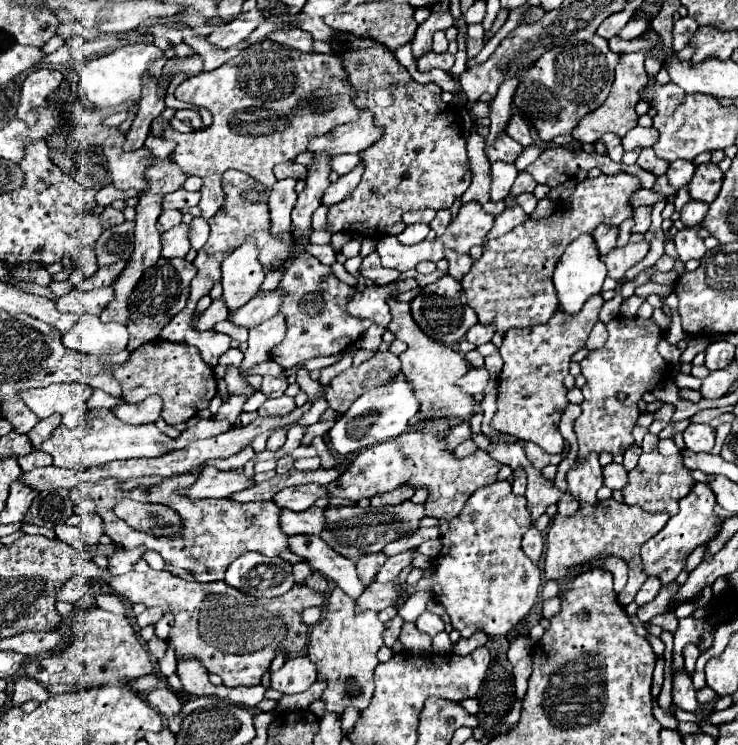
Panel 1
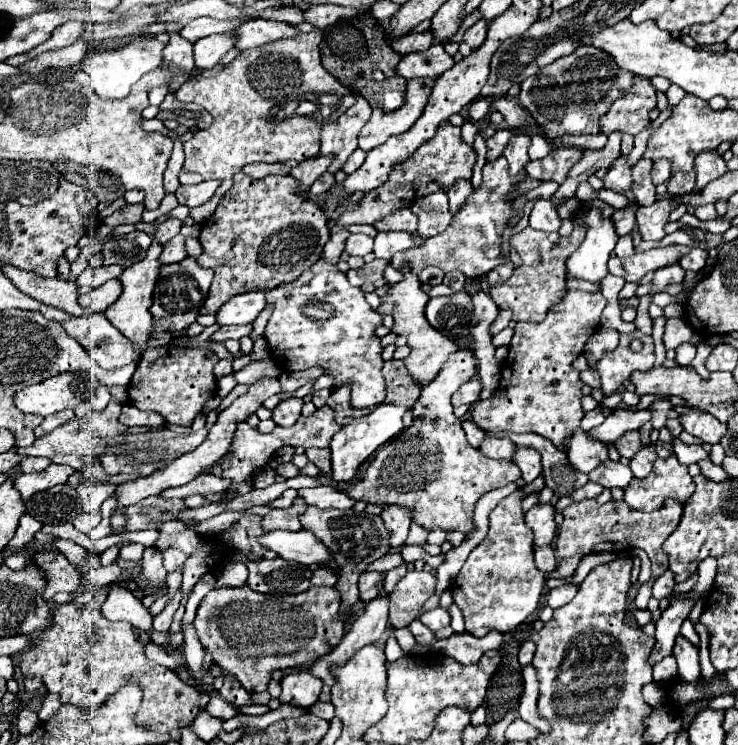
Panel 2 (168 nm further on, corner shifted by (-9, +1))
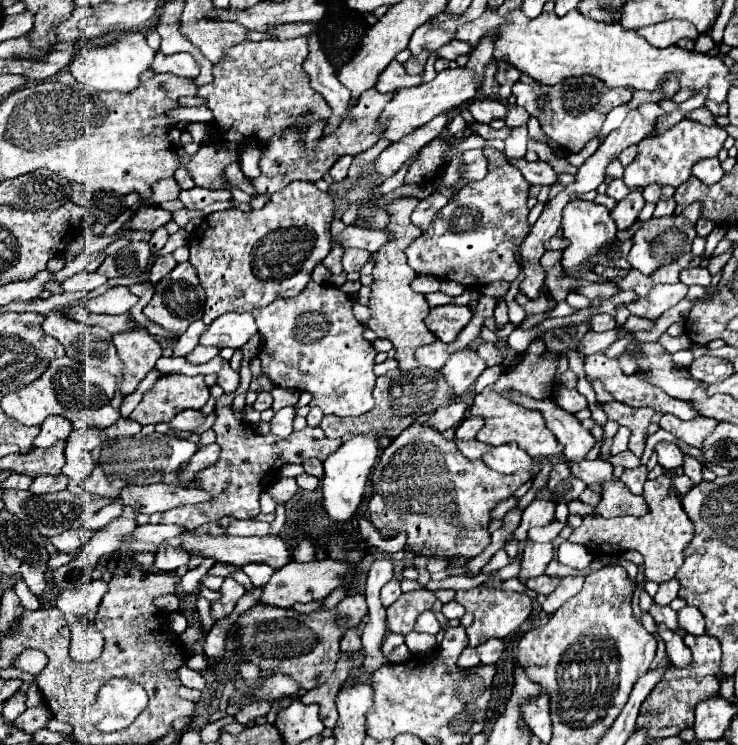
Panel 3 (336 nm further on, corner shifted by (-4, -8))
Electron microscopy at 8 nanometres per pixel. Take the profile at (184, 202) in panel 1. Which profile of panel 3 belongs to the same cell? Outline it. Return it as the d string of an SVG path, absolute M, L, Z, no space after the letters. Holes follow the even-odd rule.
M188 189L188 191L180 191L180 201L184 203L186 209L204 209L214 201L224 201L230 199L230 191L210 191L210 189Z

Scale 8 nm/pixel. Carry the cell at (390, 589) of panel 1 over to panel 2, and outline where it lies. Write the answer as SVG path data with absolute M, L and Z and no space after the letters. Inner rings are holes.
M387 598L371 600L367 604L365 612L351 624L351 629L343 636L341 644L333 652L325 654L325 658L317 658L317 662L311 664L309 672L323 680L323 692L321 692L323 702L331 700L331 686L335 682L331 668L345 664L363 646L377 644L385 636L385 630L389 628L387 612L389 612L389 600Z

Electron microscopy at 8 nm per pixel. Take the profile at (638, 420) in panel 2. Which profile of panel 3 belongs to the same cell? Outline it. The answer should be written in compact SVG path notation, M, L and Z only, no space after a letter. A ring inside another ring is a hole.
M618 427L618 433L614 435L614 443L612 443L610 453L612 453L612 455L618 455L618 453L626 451L626 449L628 449L628 439L630 439L630 435L632 435L632 433L630 433L626 427Z

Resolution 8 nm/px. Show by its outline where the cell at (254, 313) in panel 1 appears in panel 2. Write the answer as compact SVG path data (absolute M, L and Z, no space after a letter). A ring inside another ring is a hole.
M221 326L211 340L213 342L225 342L225 340L241 340L251 332L251 326Z

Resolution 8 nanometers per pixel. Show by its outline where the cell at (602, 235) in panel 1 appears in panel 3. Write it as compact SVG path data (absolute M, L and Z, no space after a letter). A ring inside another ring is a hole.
M640 189L628 193L622 201L616 203L616 207L610 211L610 215L612 215L612 219L616 221L616 225L618 225L620 231L624 231L624 229L628 229L628 227L632 227L632 225L636 223L638 213L640 213L640 209L644 207L644 203L646 203L646 201L644 201Z

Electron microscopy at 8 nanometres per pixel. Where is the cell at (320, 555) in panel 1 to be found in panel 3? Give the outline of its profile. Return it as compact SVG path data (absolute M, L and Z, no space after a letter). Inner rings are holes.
M182 533L182 549L188 551L190 555L204 555L204 557L212 557L216 561L222 563L230 563L230 565L246 565L246 563L266 563L272 569L280 569L286 563L292 561L288 547L284 545L284 541L278 535L268 535L268 537L232 537L232 535L220 535L220 537L212 537L212 535L192 535L192 533Z

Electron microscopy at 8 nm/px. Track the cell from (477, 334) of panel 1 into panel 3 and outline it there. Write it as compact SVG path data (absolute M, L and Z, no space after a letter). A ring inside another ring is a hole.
M498 303L496 305L496 309L494 309L494 319L496 319L496 331L498 329L502 329L506 323L508 323L508 307L506 307L506 303Z

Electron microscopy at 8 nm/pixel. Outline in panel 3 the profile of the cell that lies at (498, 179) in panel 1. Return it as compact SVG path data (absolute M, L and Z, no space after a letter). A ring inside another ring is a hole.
M516 127L512 135L506 139L506 157L508 159L522 159L526 155L526 141L528 141L528 129Z

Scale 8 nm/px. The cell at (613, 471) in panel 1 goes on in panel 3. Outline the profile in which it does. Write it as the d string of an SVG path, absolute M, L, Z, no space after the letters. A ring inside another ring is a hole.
M594 459L594 461L580 461L570 465L572 475L582 479L586 485L602 485L606 481L614 481L614 471L608 461Z

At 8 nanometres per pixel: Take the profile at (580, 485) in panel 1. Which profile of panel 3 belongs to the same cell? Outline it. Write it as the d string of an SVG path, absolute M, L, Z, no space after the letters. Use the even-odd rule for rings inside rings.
M512 391L510 395L522 407L538 409L544 415L544 419L548 419L548 429L552 429L558 443L564 447L564 457L568 463L584 461L586 455L596 445L596 439L592 437L592 433L586 431L572 413L566 413L554 401L550 401L550 399L536 401L526 395L516 395L516 391Z

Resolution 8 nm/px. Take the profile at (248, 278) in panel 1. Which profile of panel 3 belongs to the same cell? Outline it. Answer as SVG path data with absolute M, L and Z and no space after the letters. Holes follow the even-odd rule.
M228 313L214 319L206 333L200 337L202 345L220 345L240 349L250 337L258 333L252 313Z

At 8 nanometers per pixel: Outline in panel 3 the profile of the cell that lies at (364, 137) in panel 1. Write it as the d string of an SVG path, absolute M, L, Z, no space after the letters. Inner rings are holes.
M492 61L484 69L484 81L480 85L476 85L474 75L470 71L466 71L464 67L456 67L456 69L446 69L446 71L438 73L436 79L430 83L422 83L420 87L404 87L404 89L396 91L394 97L384 107L384 111L380 113L380 119L376 121L376 125L384 125L380 139L386 139L388 143L396 143L404 135L412 133L416 127L422 127L432 117L440 115L442 111L456 109L462 103L472 101L472 99L494 99L496 91L498 91L498 83L494 81L494 73L496 73L496 65Z

